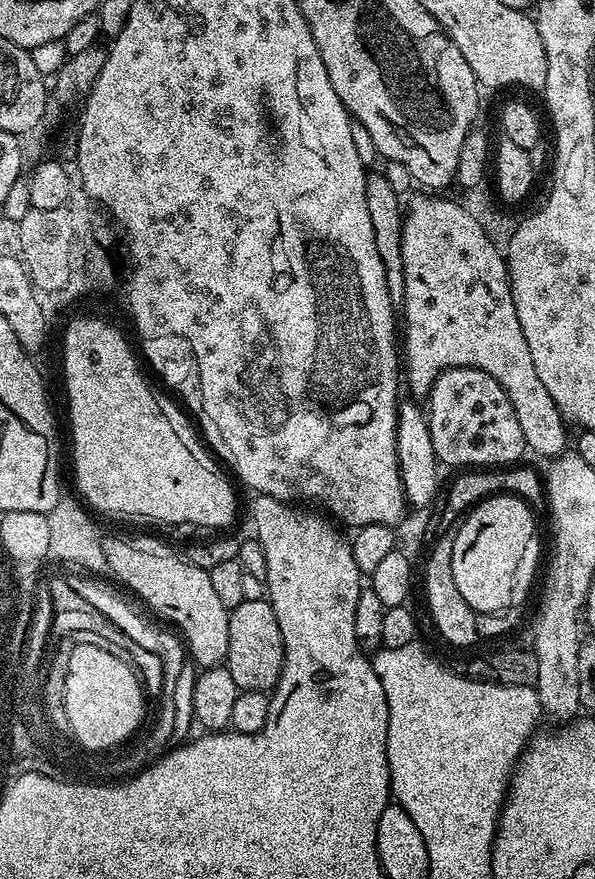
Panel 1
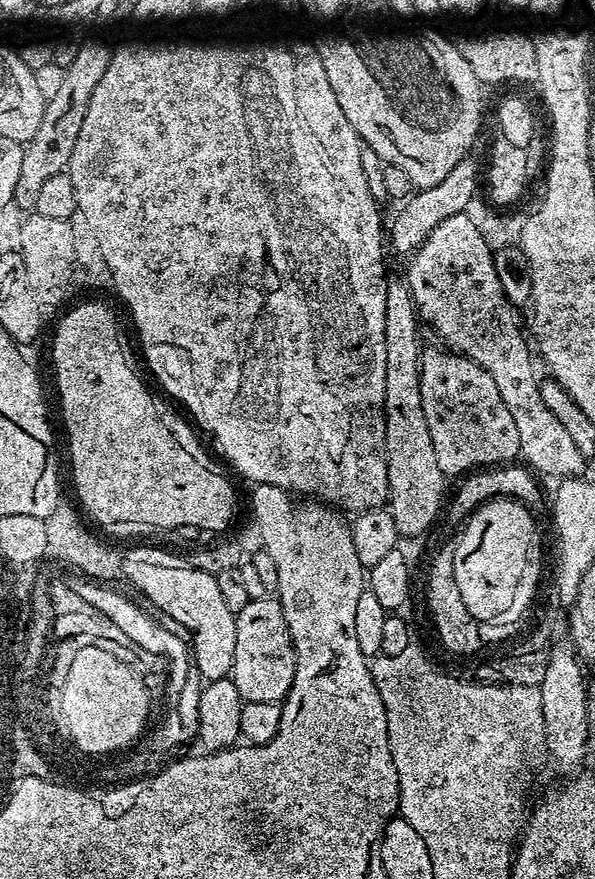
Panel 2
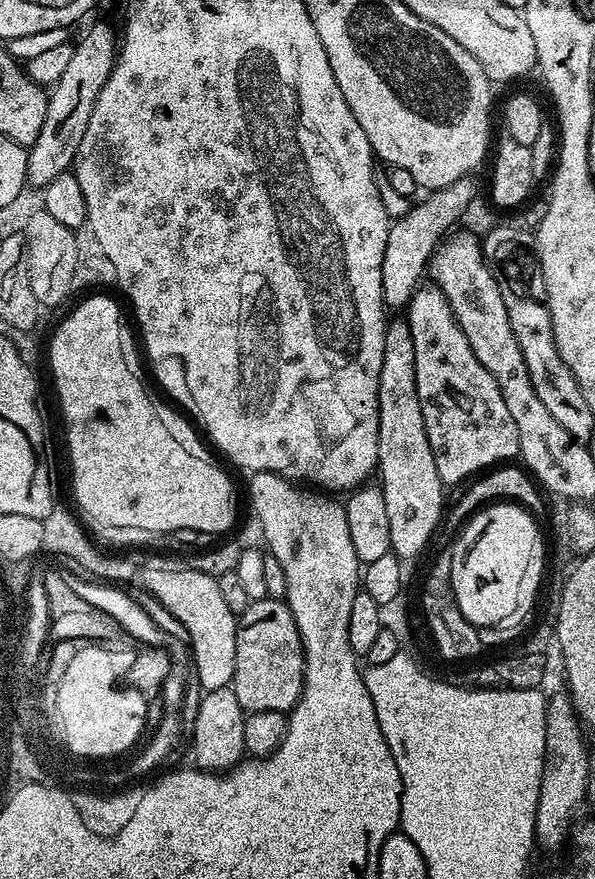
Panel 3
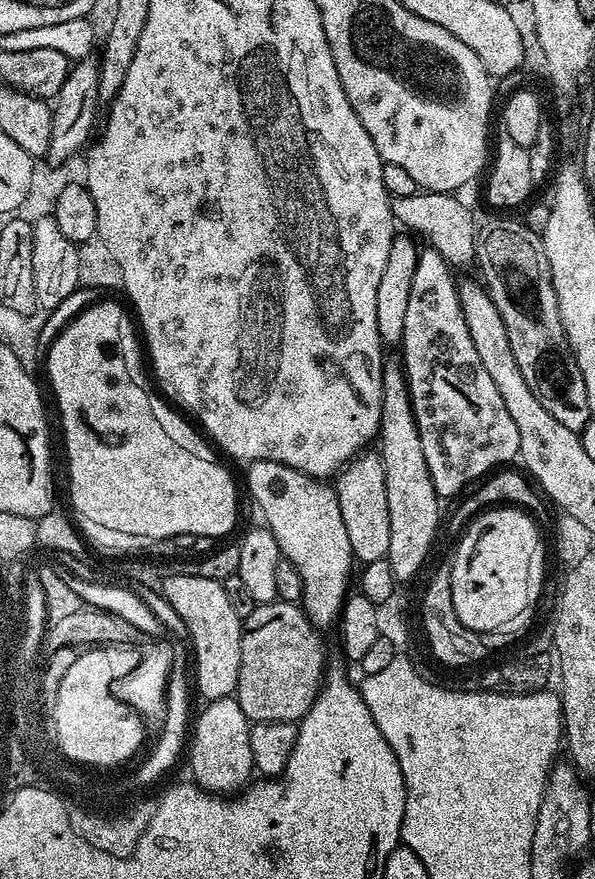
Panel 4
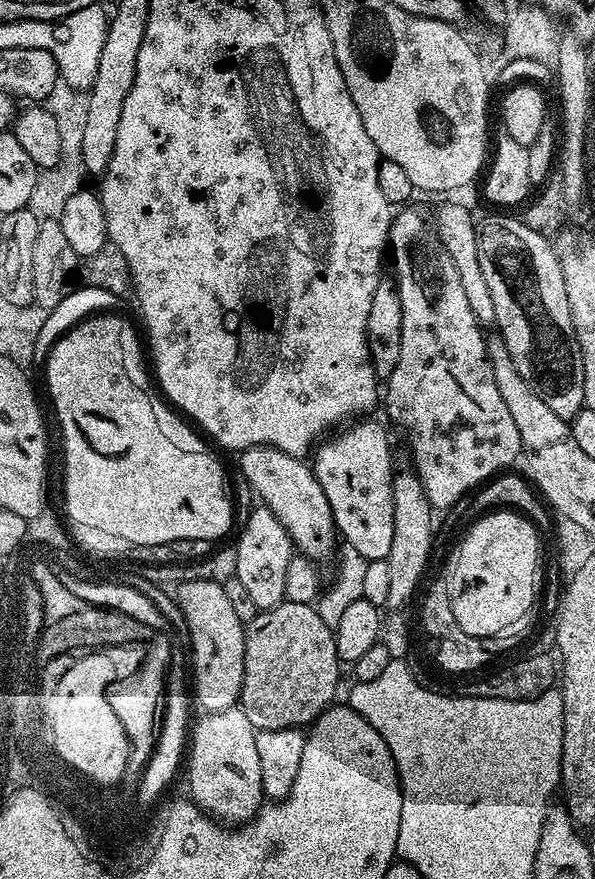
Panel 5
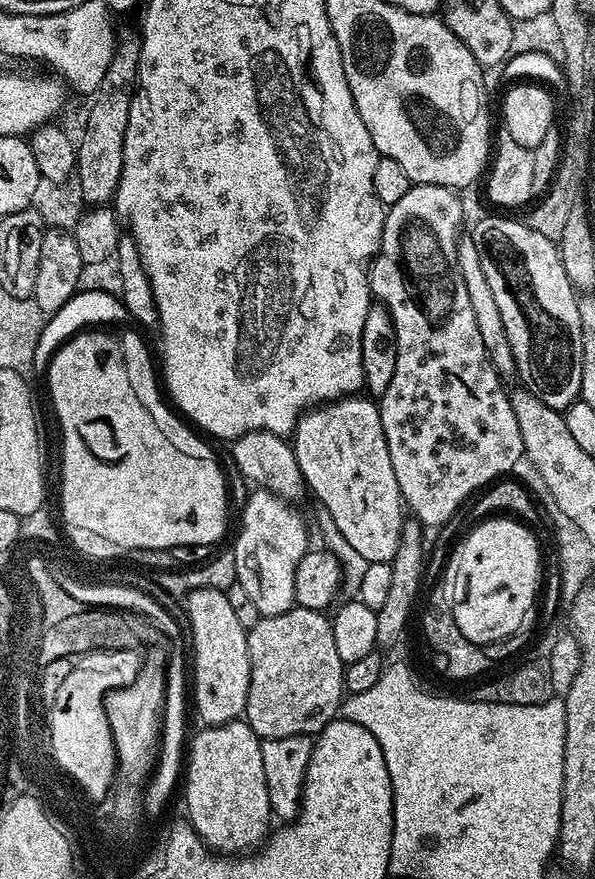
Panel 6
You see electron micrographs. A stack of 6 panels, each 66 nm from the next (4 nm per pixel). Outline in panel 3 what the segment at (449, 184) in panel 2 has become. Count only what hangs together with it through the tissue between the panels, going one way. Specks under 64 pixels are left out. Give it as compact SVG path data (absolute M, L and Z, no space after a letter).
M464 176L450 186L429 191L421 204L413 203L405 216L397 216L389 223L386 254L382 258L382 294L389 309L407 309L413 292L421 287L420 279L425 279L433 252L449 235L448 228L463 221L464 211L478 196L474 181L472 176Z

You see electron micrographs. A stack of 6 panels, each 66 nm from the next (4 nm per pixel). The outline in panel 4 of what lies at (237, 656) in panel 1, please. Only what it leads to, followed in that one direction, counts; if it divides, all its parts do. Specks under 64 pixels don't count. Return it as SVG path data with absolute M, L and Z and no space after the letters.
M274 599L269 604L257 604L256 609L242 622L240 634L240 665L238 666L238 682L234 699L238 706L242 706L242 714L250 722L299 722L310 710L310 706L316 701L316 695L320 692L321 683L326 675L326 663L324 664L324 640L320 636L315 624L310 622L310 618L305 614L303 607L299 603L291 600Z

